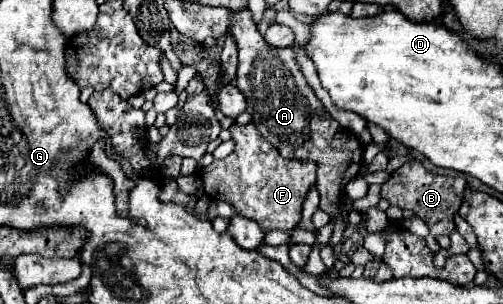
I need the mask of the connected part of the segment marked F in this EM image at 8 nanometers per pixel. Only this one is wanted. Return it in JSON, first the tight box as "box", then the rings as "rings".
{"box":[199,124,315,230],"rings":[[[235,124],[231,126],[231,134],[235,140],[233,154],[225,160],[213,160],[213,164],[199,172],[205,194],[209,196],[209,186],[217,186],[217,200],[231,202],[241,216],[259,222],[263,230],[293,230],[301,220],[307,190],[315,184],[315,162],[283,158],[253,124]]]}

